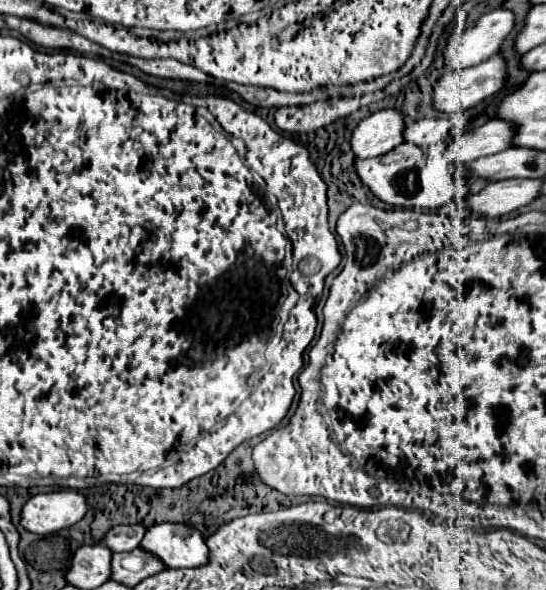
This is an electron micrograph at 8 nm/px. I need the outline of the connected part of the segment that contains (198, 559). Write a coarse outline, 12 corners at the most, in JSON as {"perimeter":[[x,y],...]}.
{"perimeter":[[156,524],[142,548],[168,568],[208,564],[210,548],[188,524]]}

